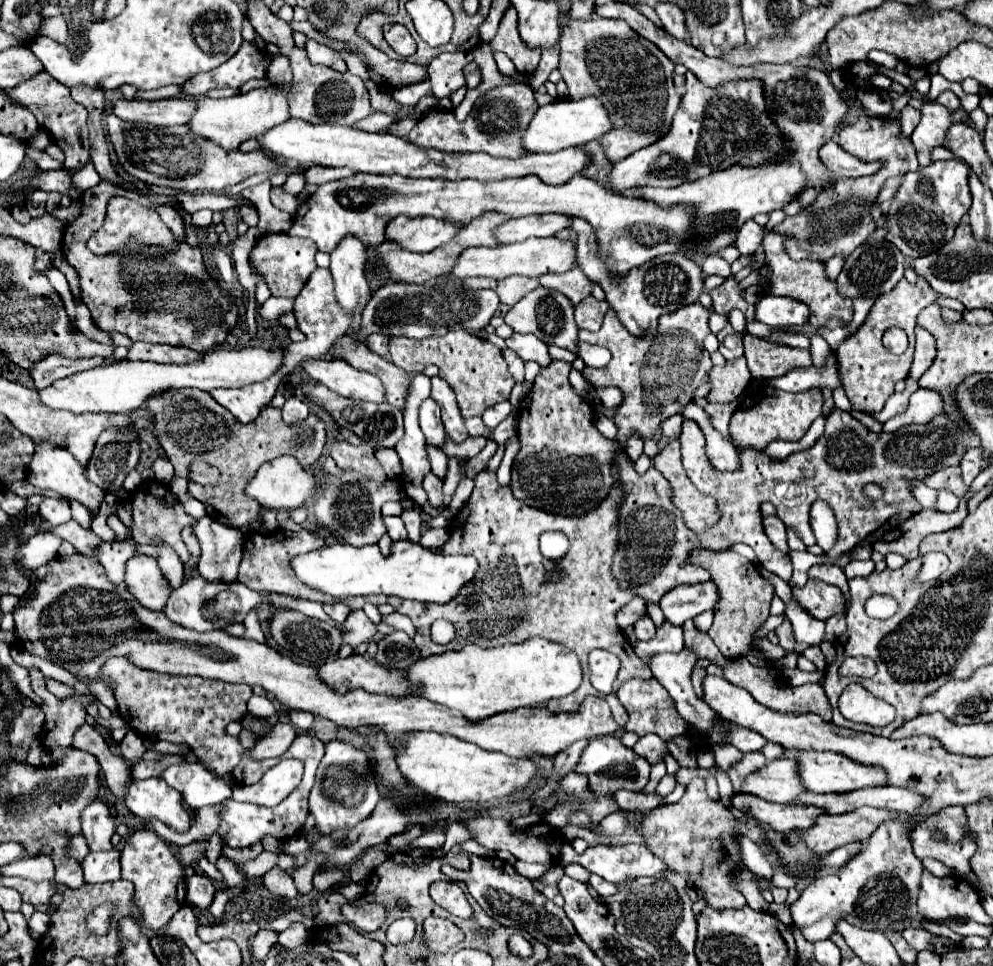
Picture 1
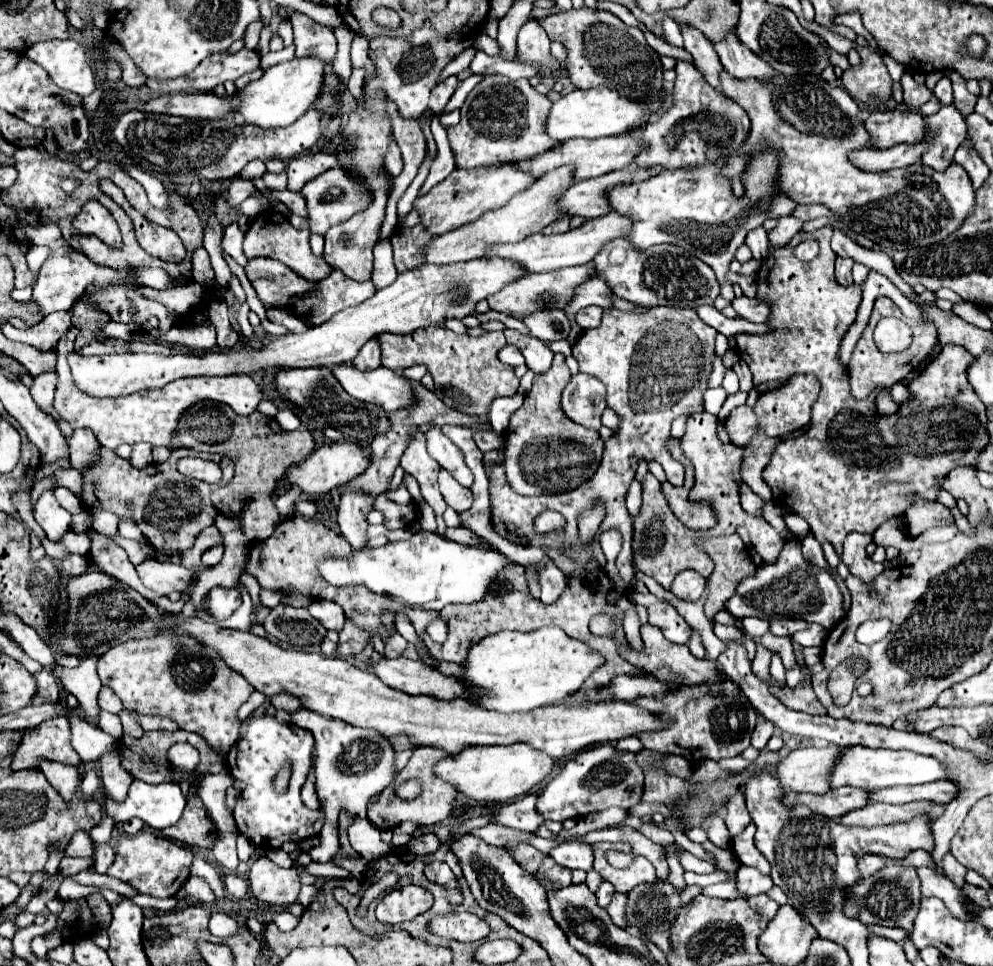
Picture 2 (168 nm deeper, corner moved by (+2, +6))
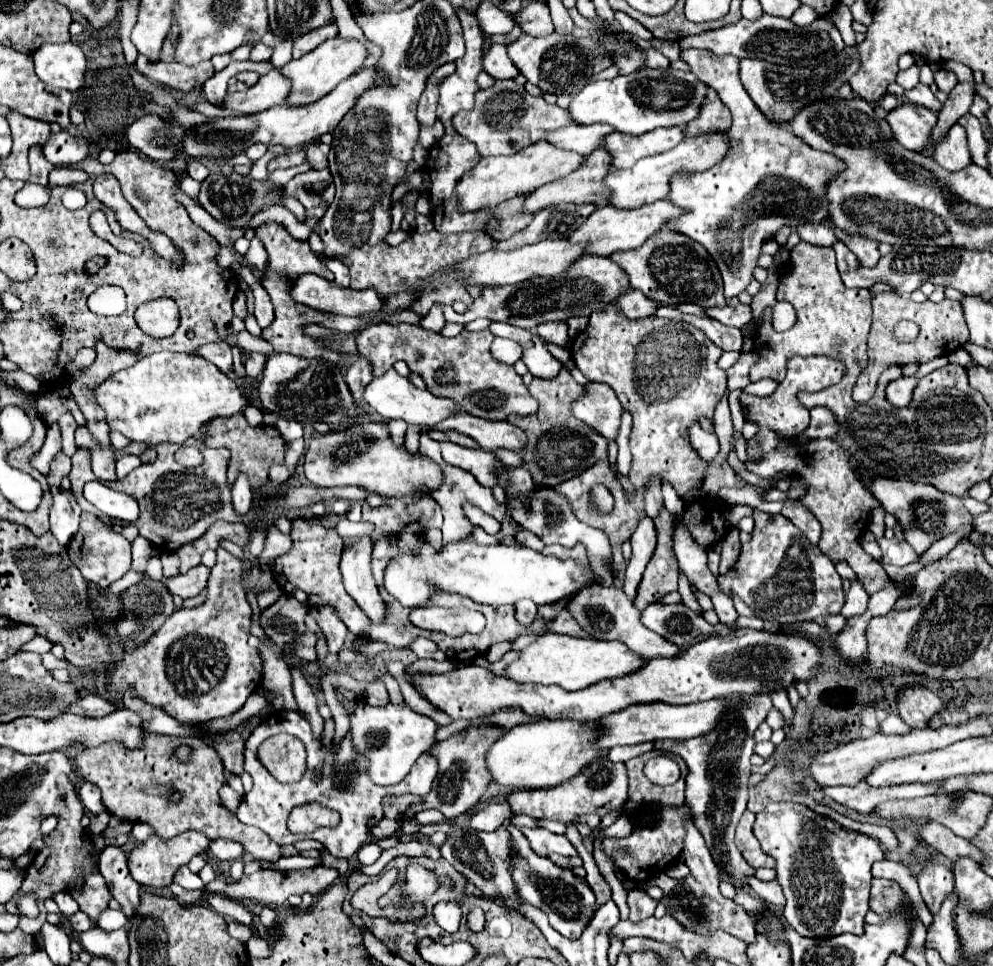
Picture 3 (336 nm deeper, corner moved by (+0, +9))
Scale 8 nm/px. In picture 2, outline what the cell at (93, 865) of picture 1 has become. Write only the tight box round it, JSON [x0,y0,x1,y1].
[66,830,92,858]

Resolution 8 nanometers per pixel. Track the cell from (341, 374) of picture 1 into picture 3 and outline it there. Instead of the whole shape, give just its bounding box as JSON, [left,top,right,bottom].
[364,369,456,427]

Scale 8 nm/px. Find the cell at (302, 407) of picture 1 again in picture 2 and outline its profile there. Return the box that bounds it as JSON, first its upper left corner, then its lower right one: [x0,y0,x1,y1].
[276,408,300,432]

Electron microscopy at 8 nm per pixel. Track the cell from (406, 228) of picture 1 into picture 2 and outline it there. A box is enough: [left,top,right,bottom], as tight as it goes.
[414,162,538,236]

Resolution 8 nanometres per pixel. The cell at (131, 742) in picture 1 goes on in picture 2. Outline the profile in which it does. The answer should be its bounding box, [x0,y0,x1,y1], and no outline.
[118,710,144,738]

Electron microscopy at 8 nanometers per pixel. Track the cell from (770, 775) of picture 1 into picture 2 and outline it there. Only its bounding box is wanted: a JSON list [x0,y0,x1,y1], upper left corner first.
[778,744,842,794]

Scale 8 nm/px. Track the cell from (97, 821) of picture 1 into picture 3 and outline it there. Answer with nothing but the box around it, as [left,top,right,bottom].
[98,845,140,919]

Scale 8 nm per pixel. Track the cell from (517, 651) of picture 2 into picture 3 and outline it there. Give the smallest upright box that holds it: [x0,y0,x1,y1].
[504,633,646,691]

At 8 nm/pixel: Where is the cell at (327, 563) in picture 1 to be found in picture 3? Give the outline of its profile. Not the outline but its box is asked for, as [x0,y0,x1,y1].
[384,541,588,609]

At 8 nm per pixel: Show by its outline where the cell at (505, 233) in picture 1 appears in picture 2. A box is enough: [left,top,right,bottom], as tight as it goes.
[560,164,664,218]

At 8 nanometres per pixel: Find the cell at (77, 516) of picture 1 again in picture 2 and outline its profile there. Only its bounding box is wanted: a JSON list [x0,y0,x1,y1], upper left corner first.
[55,467,82,494]

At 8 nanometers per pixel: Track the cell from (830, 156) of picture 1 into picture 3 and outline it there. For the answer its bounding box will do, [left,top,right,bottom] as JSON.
[920,83,974,157]

